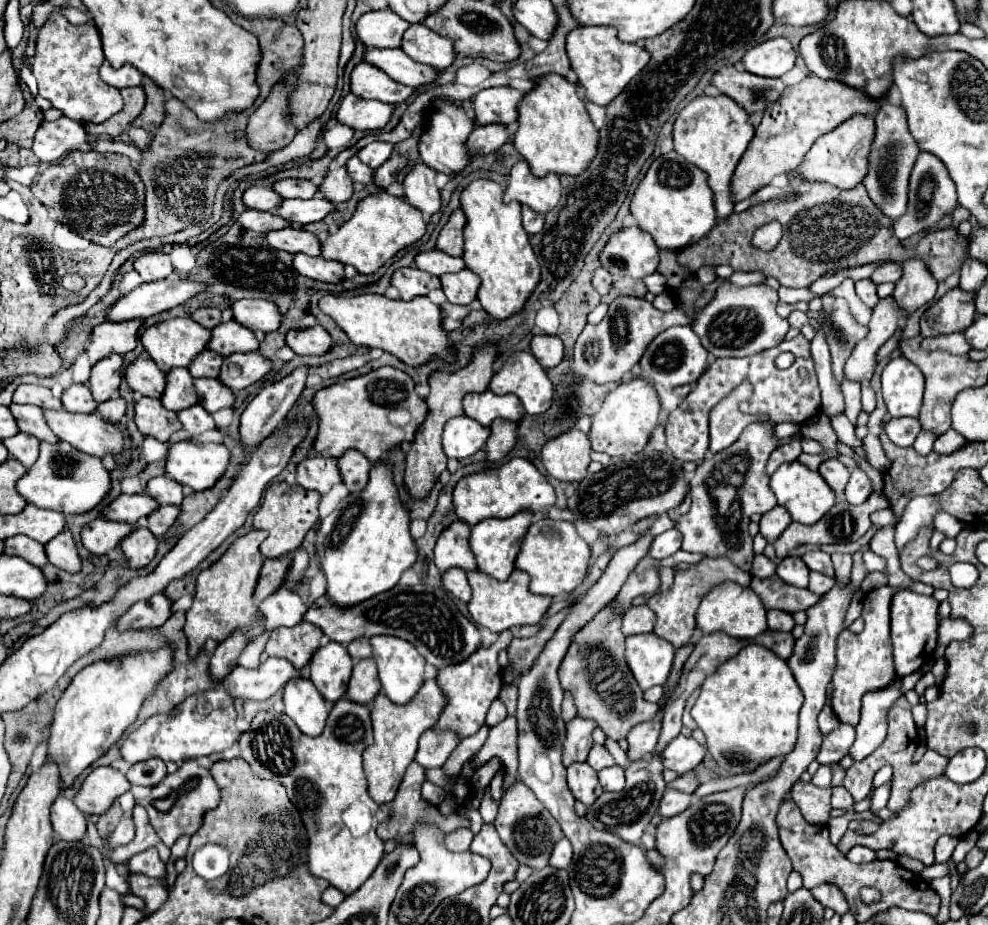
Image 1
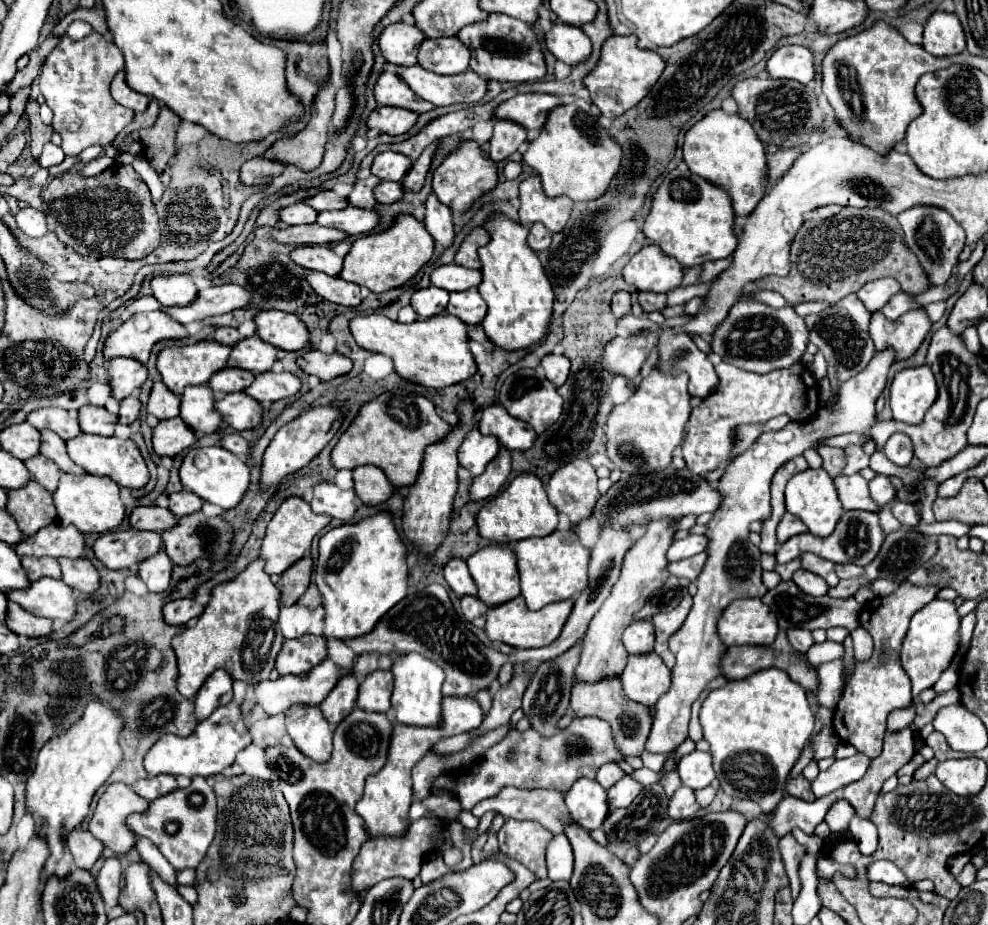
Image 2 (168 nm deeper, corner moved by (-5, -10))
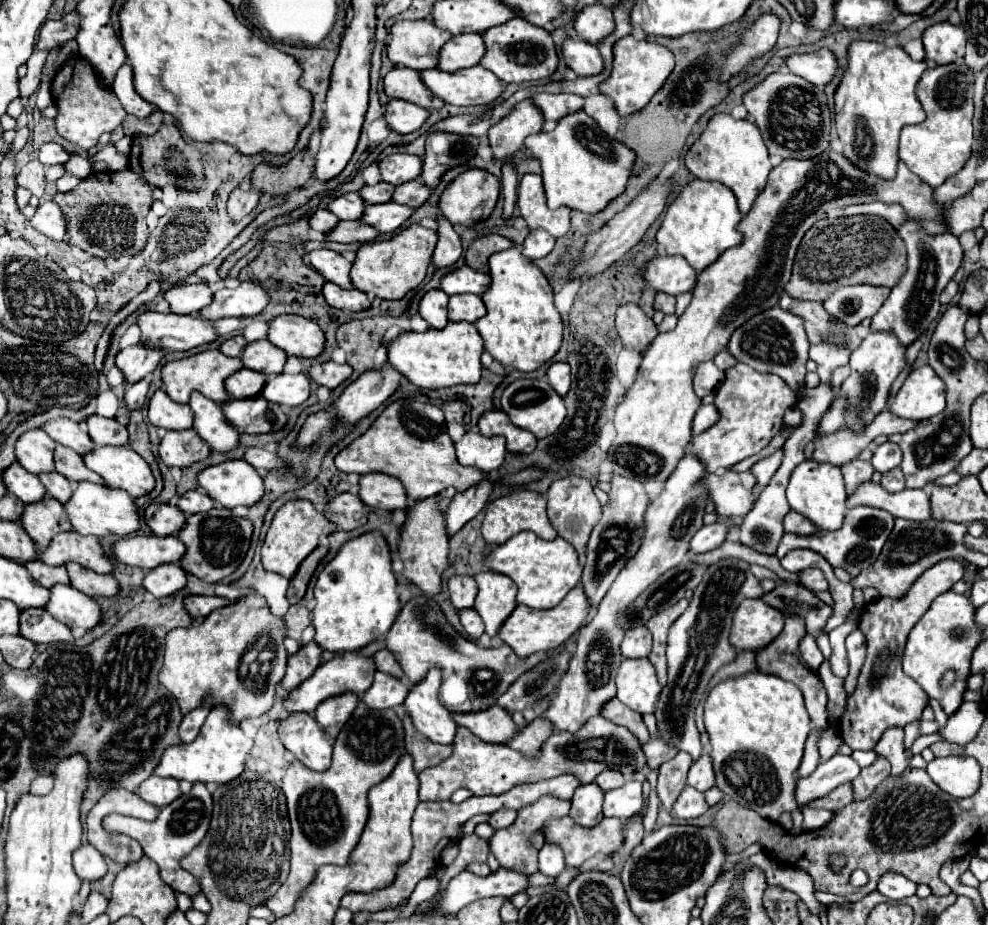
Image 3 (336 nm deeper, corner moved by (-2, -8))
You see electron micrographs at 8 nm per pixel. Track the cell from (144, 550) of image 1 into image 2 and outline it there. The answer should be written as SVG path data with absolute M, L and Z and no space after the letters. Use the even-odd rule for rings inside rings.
M156 554L156 558L148 558L140 562L138 576L148 586L150 592L166 592L172 576L172 560L164 554Z

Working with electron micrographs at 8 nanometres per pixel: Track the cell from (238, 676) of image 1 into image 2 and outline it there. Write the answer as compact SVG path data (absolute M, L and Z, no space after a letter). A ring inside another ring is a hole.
M326 658L324 662L320 662L316 668L312 668L308 674L302 676L280 676L278 680L268 680L268 682L260 682L260 686L254 688L254 694L258 698L258 702L262 704L262 708L268 714L284 714L288 712L290 706L294 704L304 704L304 706L320 706L320 702L330 694L330 690L338 684L338 680L346 674L350 674L350 668L340 668L336 666L330 658Z

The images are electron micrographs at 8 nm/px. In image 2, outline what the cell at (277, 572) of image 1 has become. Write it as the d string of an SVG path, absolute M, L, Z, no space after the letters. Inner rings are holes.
M304 556L292 570L286 570L278 580L278 590L282 594L282 606L292 606L306 592L312 576L312 556Z

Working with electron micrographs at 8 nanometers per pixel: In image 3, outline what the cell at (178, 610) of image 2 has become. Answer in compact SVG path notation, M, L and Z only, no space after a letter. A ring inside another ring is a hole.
M185 596L185 610L189 612L189 616L193 616L197 620L209 616L215 608L221 608L227 604L229 604L229 600L219 598L219 596Z

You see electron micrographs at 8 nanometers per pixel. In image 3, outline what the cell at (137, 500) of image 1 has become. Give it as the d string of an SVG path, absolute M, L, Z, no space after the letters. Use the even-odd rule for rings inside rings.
M151 504L143 512L145 524L159 536L175 534L185 524L185 514L177 506L169 504Z

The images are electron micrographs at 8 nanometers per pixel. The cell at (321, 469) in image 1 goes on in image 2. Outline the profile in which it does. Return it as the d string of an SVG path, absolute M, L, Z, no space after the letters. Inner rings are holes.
M336 484L332 486L316 486L312 498L312 512L328 514L338 520L352 520L356 514L356 492L354 490L340 490Z

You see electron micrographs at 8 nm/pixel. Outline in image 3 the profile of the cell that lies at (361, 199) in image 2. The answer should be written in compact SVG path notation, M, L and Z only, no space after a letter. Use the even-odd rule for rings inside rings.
M377 182L373 186L363 186L359 190L359 196L365 200L365 204L383 204L391 200L395 186L389 182Z

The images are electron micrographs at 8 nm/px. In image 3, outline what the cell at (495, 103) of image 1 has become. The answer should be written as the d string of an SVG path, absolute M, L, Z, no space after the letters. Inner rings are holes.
M533 94L531 102L537 104L537 108L541 108L541 112L545 114L545 120L559 120L565 114L577 112L583 108L583 98L575 96L575 94Z

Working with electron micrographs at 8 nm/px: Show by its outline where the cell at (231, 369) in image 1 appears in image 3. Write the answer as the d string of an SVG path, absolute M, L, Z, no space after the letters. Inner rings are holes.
M281 372L267 380L261 396L283 406L299 406L309 398L309 378L305 374Z

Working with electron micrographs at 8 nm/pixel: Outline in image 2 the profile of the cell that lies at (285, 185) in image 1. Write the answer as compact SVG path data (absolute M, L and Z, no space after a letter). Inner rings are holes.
M326 190L326 192L320 192L318 196L312 196L312 198L306 198L304 204L312 206L314 210L322 212L322 210L342 210L348 206L348 200L346 198L340 198L336 192L332 190Z

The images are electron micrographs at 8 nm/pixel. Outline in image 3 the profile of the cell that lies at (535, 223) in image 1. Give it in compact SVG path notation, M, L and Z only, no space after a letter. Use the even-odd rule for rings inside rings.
M531 230L523 242L523 256L529 260L537 260L547 256L555 246L555 238L549 236L545 230Z

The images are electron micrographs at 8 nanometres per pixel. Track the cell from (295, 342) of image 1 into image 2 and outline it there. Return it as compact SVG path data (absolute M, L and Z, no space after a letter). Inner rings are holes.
M308 350L298 358L298 366L306 374L314 374L324 382L330 382L342 374L348 374L352 370L352 360L344 358L342 354L322 354L318 350Z

